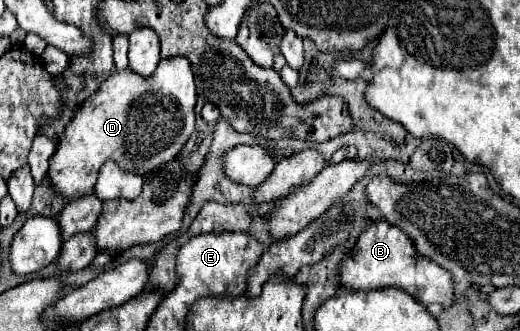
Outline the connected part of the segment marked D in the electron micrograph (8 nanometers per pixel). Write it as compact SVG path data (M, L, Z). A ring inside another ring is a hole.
M182 56L160 60L156 72L146 78L132 72L130 68L126 68L124 72L114 72L100 84L98 92L90 94L82 102L82 106L74 112L70 124L66 126L64 136L58 140L58 148L52 154L48 168L50 188L54 190L54 194L66 200L78 200L78 196L90 196L94 194L98 170L108 160L140 176L150 176L158 172L166 162L174 160L174 156L182 150L182 146L194 132L194 120L196 120L194 104L196 104L194 76L190 62L184 60Z

